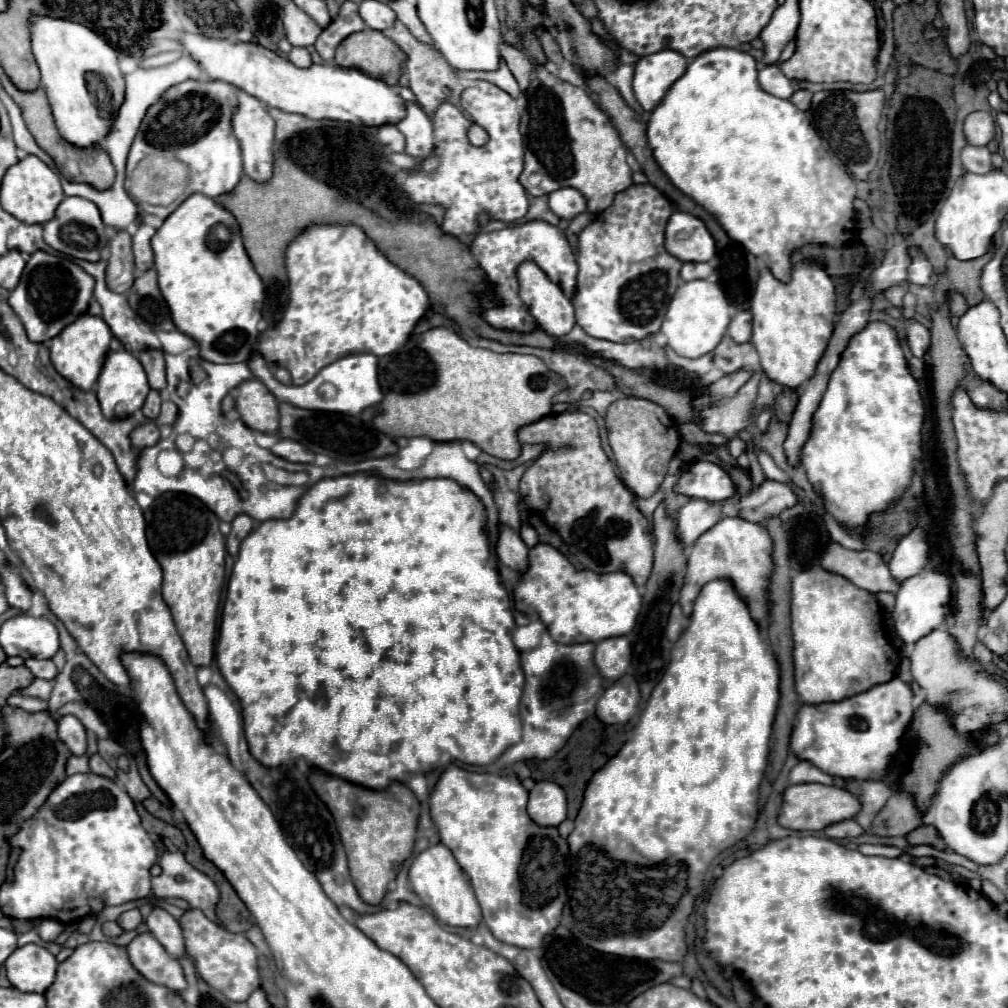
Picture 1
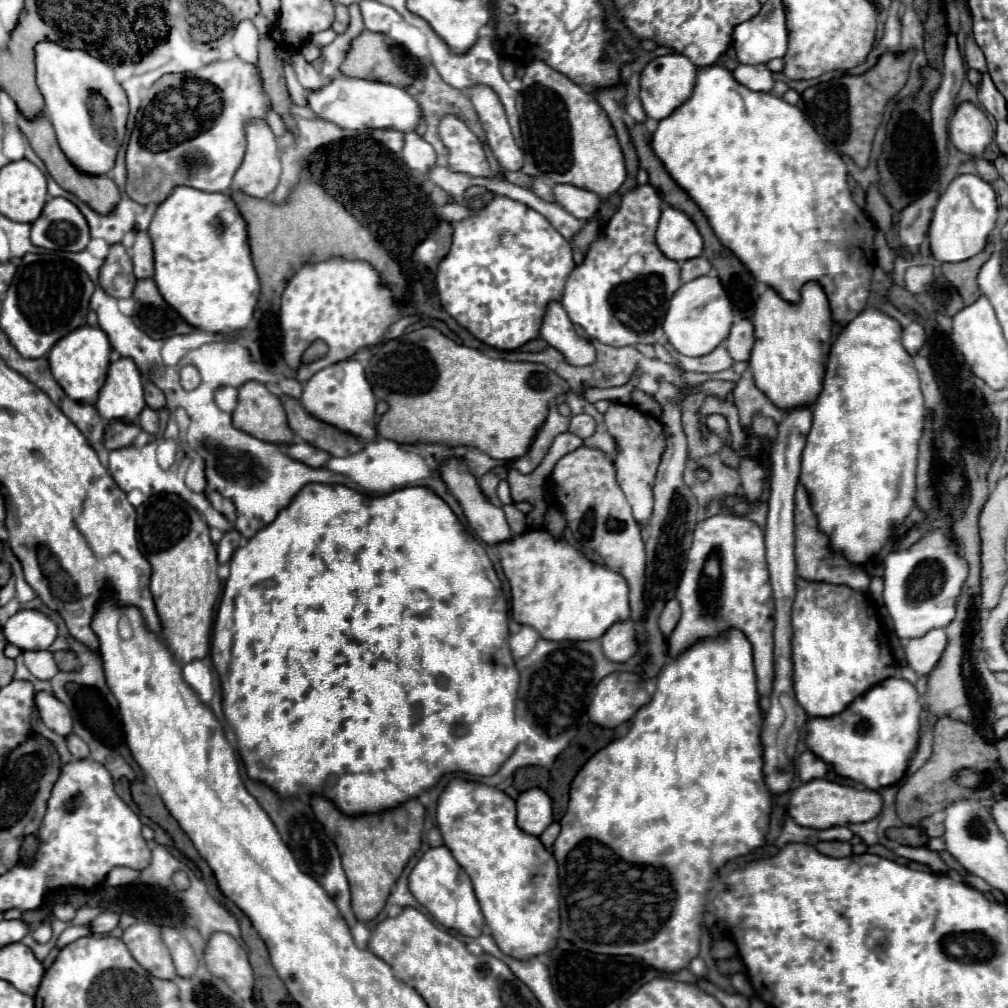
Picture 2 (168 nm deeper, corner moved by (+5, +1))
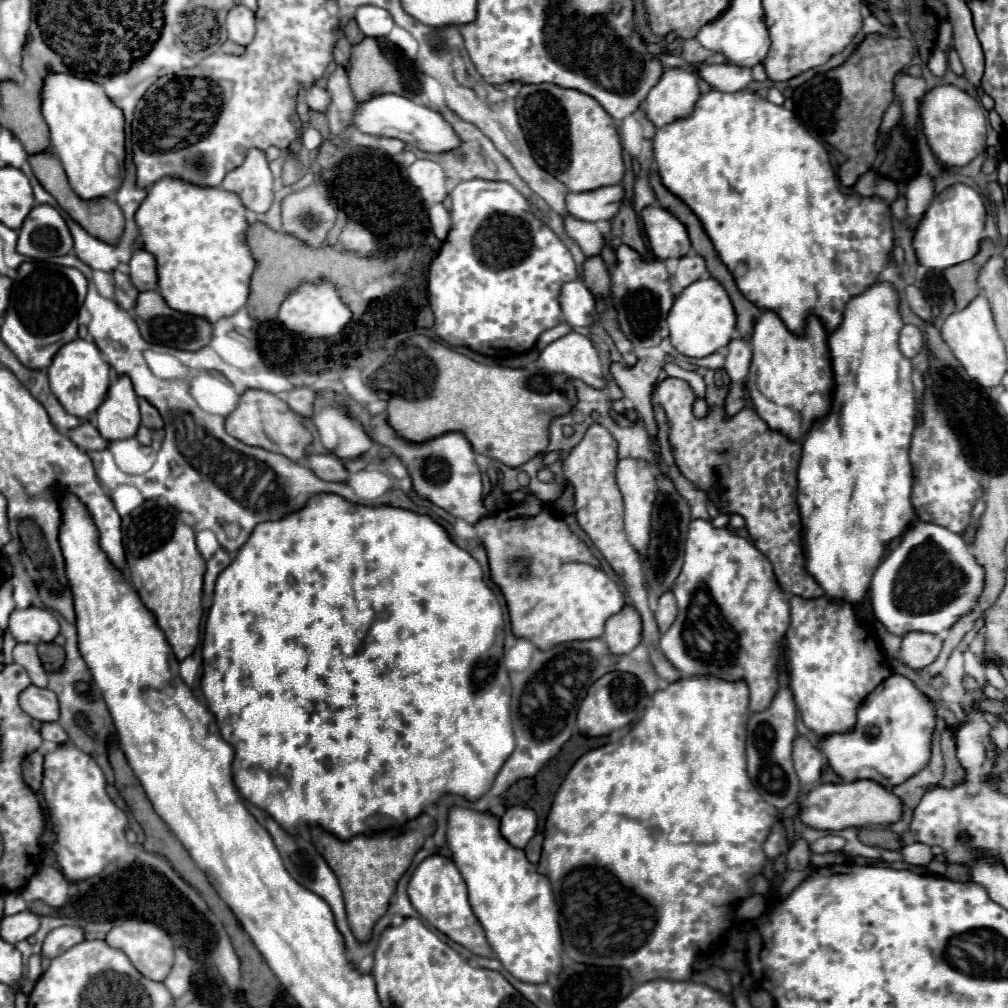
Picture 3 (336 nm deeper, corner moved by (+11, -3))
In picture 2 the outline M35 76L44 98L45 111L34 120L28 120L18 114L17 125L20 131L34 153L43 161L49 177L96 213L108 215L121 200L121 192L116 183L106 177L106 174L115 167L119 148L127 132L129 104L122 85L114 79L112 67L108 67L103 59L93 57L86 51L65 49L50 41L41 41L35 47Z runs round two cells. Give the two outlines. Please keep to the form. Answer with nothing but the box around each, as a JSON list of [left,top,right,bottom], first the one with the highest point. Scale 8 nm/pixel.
[[35,41,128,175],[17,114,121,215]]

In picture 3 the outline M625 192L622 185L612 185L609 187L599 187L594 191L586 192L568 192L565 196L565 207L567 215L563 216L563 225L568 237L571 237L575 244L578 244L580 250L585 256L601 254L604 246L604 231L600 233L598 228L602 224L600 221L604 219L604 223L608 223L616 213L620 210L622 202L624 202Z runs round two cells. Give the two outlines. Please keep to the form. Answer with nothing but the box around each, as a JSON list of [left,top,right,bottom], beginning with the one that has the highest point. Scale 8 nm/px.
[[565,185,625,223],[563,214,605,256]]

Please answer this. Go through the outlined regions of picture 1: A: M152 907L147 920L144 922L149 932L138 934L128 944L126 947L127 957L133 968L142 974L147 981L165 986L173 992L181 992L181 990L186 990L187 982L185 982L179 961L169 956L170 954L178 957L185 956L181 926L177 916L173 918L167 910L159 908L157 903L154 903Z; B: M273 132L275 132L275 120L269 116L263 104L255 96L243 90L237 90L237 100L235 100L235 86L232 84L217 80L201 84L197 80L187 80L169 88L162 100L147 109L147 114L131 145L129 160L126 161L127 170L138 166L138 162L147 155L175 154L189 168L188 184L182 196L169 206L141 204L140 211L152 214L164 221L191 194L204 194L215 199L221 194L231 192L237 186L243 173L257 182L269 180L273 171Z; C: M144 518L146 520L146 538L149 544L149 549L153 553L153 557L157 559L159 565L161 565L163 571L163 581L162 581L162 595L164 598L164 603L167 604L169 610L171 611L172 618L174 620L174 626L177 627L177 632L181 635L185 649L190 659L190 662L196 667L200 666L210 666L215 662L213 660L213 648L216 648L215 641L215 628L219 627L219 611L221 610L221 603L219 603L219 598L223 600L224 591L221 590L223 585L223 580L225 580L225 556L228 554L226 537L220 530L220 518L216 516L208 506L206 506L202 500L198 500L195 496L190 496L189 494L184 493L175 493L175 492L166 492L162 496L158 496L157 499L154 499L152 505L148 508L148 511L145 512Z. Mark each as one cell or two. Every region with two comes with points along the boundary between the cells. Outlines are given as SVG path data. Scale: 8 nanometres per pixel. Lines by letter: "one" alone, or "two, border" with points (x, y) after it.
A: two, border (148, 932), (160, 943), (169, 954)
B: two, border (237, 100), (230, 121), (232, 132), (240, 147), (242, 170), (244, 172)
C: one

